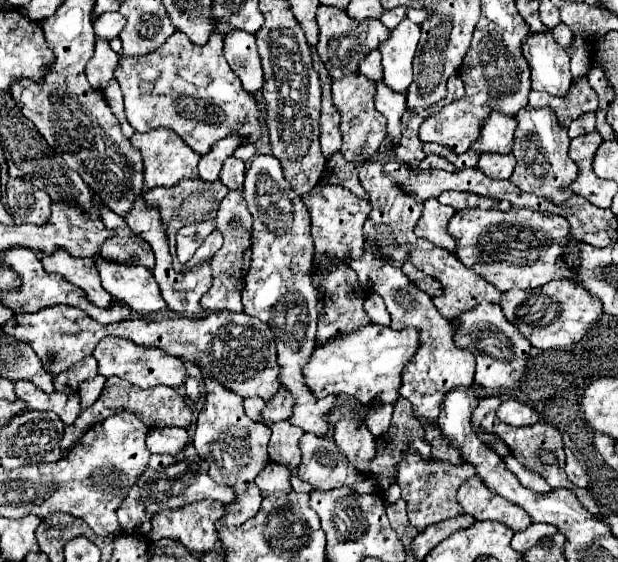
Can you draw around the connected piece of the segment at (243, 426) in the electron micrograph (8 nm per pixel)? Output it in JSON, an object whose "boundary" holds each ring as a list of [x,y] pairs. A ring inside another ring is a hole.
{"boundary":[[[202,368],[202,378],[206,384],[206,404],[196,422],[194,446],[196,452],[210,464],[210,476],[214,480],[234,480],[234,490],[238,494],[238,500],[226,506],[228,514],[220,522],[240,526],[260,510],[262,496],[260,490],[256,488],[254,478],[266,468],[270,460],[266,448],[272,430],[264,424],[256,424],[254,420],[250,420],[244,414],[242,398],[224,388],[220,382],[212,380],[212,376],[204,376],[204,368]]]}

